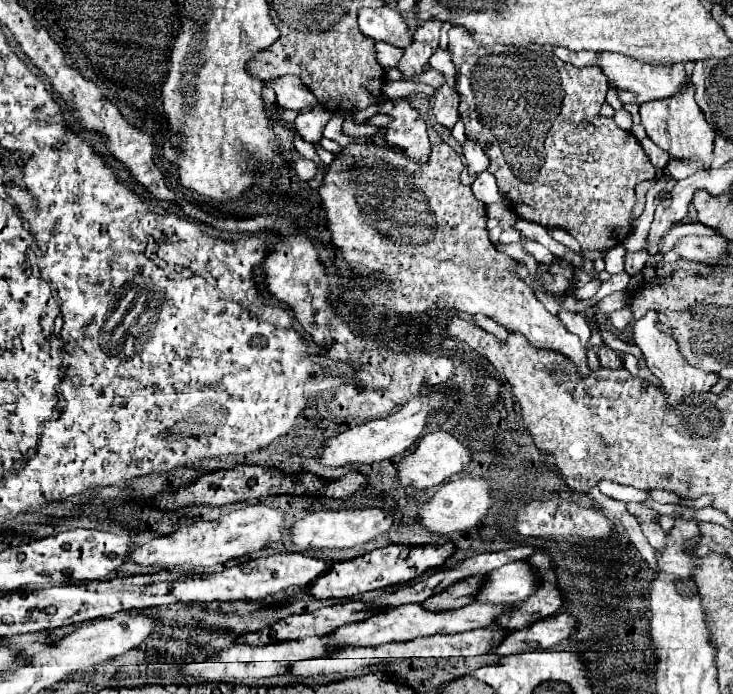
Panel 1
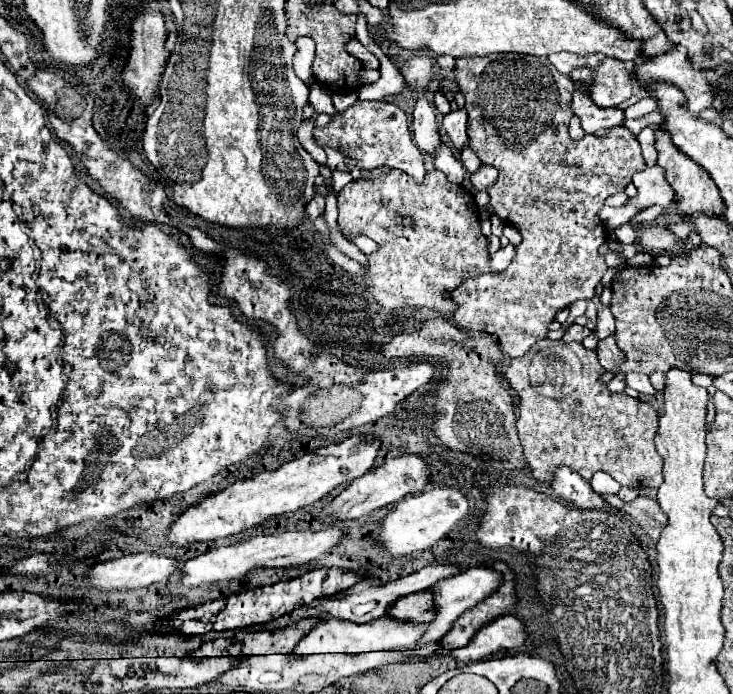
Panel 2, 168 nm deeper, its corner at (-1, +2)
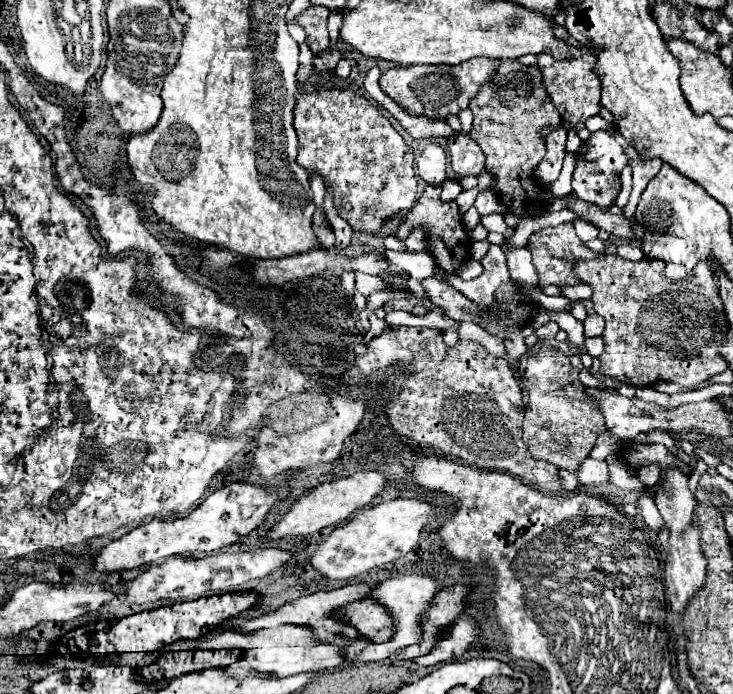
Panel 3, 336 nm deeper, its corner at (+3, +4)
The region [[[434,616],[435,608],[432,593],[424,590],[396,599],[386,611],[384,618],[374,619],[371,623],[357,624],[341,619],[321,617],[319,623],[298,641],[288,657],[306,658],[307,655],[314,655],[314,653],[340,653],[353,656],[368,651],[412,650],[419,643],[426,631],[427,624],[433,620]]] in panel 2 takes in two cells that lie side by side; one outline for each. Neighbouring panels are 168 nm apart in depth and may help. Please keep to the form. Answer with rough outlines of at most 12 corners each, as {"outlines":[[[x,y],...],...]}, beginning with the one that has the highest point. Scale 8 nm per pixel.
{"outlines":[[[432,593],[396,599],[385,614],[397,621],[428,624],[435,616]],[[388,615],[357,624],[329,617],[290,658],[414,649],[427,624]]]}

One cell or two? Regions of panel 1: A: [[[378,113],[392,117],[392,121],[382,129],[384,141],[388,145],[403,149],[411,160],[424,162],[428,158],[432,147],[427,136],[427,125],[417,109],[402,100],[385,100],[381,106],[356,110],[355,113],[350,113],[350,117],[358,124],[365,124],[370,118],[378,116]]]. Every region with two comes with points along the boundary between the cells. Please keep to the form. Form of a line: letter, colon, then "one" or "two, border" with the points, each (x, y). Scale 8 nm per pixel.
A: one

